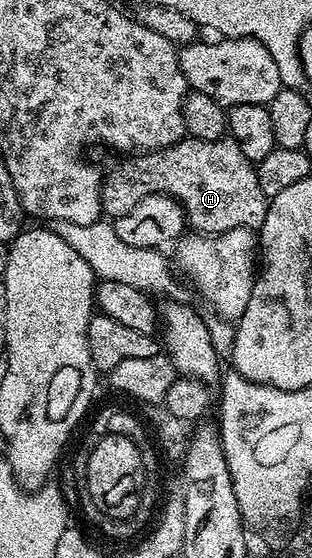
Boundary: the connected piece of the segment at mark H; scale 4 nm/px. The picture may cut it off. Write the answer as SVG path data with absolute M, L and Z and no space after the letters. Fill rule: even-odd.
M227 135L217 141L185 136L183 141L165 149L155 149L153 153L128 155L120 160L124 161L118 162L109 173L106 173L100 186L100 207L109 218L115 219L126 215L126 211L130 211L137 203L142 203L146 195L164 193L167 197L180 202L187 224L198 233L211 235L225 233L231 229L256 231L266 219L270 198L264 194L262 187L258 187L256 165L250 159L246 159L246 155L242 155L238 143L234 143Z

